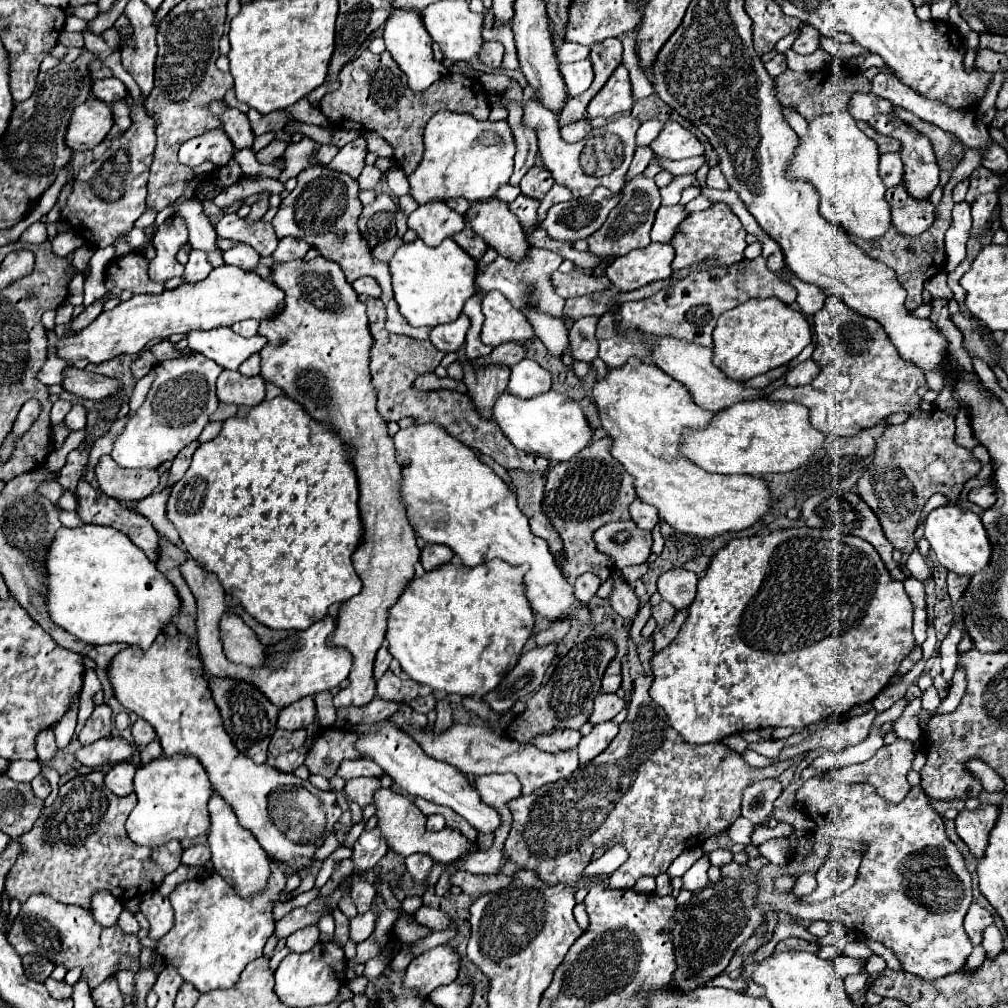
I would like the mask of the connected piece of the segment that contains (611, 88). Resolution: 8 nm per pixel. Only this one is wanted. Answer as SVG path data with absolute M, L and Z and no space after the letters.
M623 65L615 69L615 73L609 77L609 81L603 85L603 89L591 99L587 107L587 115L591 119L595 117L611 117L615 113L629 111L633 107L633 97L631 97L631 83L629 83L629 73Z

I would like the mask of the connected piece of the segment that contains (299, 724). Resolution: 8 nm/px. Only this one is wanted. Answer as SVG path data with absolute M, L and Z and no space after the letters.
M303 697L301 701L295 701L293 705L287 705L279 711L279 719L277 719L277 729L287 729L287 731L295 731L295 729L305 729L315 721L315 703L313 697Z

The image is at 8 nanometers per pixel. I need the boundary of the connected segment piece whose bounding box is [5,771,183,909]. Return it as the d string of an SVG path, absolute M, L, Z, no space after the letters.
M99 771L63 783L53 805L45 807L33 829L19 837L21 851L5 881L9 901L25 905L31 895L47 895L89 909L91 895L101 889L127 901L157 889L165 875L179 867L183 849L177 841L155 849L135 845L125 831L125 821L135 805L135 793L117 797L107 789Z

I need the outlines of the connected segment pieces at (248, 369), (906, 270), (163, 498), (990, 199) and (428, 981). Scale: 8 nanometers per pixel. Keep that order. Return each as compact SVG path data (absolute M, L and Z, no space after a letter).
M253 353L245 363L241 363L239 367L239 373L245 375L245 377L257 377L261 371L261 359L259 359L259 353Z
M953 181L947 183L947 187L943 189L943 199L941 205L937 209L937 219L931 225L931 229L927 229L927 233L921 233L919 237L915 237L915 241L907 241L907 237L899 237L899 233L895 233L895 229L891 227L883 237L879 237L879 241L855 241L871 259L883 261L887 267L891 267L897 273L899 283L907 289L907 301L905 305L909 309L915 309L923 303L921 299L921 289L923 283L927 279L931 279L933 275L937 275L939 271L943 271L945 265L945 247L943 247L943 237L945 231L951 225L951 209L953 209L953 199L951 199L951 185L955 185Z
M165 487L159 493L153 493L149 497L145 497L143 501L135 501L133 503L133 511L147 517L157 533L163 533L169 541L173 541L175 545L181 545L181 539L177 535L175 525L167 519L167 499L169 499L171 487Z
M983 193L975 199L975 203L971 205L971 215L973 215L973 227L969 233L971 237L977 237L977 235L987 231L989 217L991 217L995 207L997 207L997 195L995 193Z
M439 945L415 957L409 963L403 977L403 987L417 989L421 997L429 997L433 989L453 983L457 971L459 971L459 955L451 947Z

